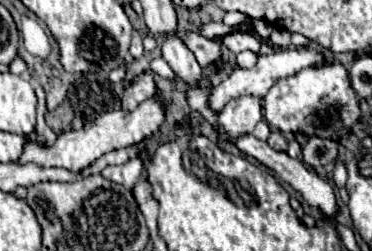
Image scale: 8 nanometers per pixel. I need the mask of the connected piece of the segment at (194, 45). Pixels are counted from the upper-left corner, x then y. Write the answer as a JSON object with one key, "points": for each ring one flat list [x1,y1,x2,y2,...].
{"points":[[186,32,184,42,186,42,188,50,196,56,200,66,208,66,208,64,214,64,220,60,220,46,214,40,208,40,194,32]]}

